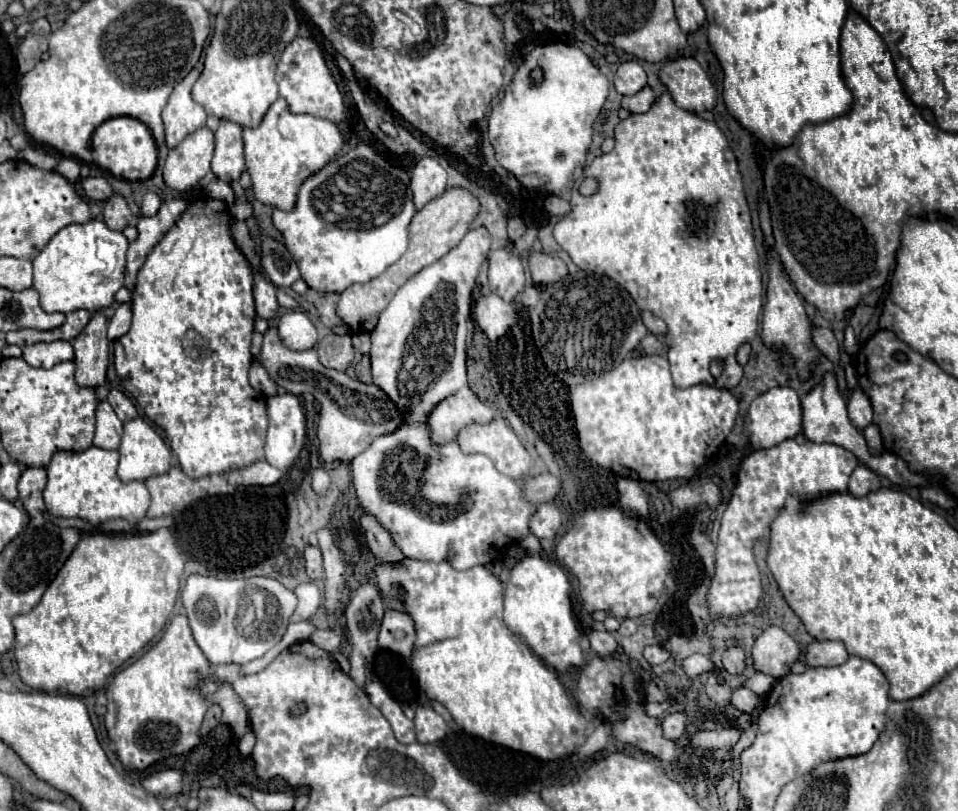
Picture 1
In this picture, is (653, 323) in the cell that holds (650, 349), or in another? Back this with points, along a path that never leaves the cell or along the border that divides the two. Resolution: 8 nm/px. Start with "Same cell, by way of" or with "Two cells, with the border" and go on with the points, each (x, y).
Two cells, with the border (649, 333), (656, 335), (658, 338), (663, 339)

